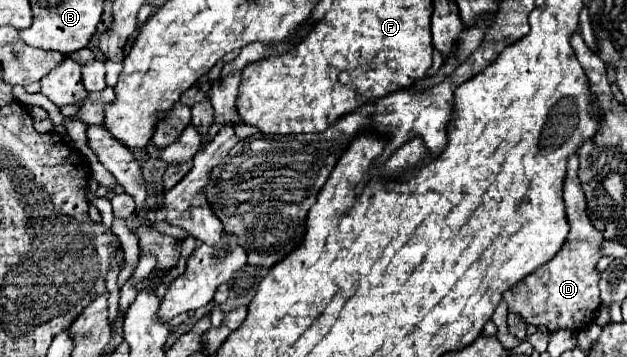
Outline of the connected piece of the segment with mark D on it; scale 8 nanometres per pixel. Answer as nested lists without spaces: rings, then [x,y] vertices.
[[[578,155],[568,157],[568,173],[564,179],[564,201],[566,201],[566,217],[570,225],[570,233],[566,237],[564,247],[552,257],[546,265],[542,265],[542,273],[530,273],[522,281],[518,281],[512,289],[508,289],[502,297],[508,303],[508,311],[520,315],[526,323],[536,327],[546,327],[548,331],[558,329],[584,329],[592,323],[596,309],[600,307],[600,291],[598,281],[600,273],[596,271],[596,263],[600,255],[602,233],[590,223],[586,215],[586,201],[578,181]]]

